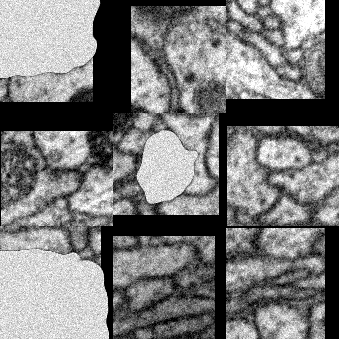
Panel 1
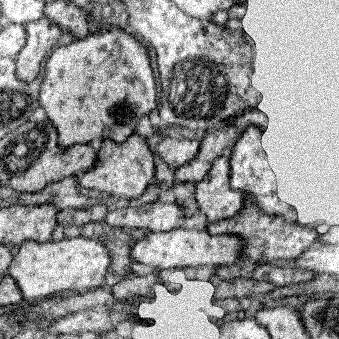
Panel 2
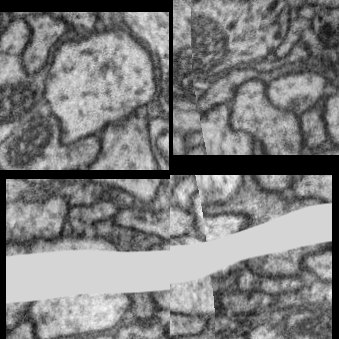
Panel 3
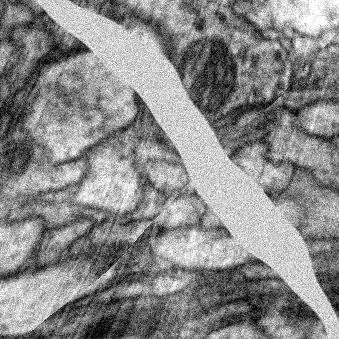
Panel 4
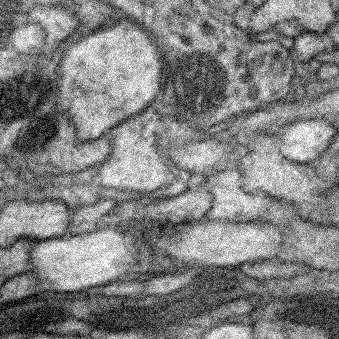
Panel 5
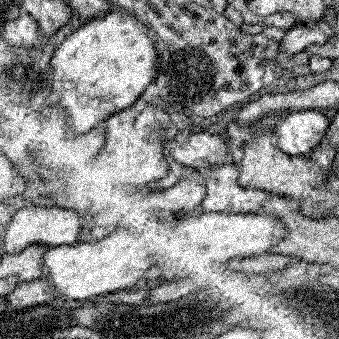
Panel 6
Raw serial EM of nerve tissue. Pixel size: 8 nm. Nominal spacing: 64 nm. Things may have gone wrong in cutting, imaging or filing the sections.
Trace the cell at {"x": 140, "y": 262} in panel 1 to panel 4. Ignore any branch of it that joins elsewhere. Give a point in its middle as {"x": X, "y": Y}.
{"x": 195, "y": 249}

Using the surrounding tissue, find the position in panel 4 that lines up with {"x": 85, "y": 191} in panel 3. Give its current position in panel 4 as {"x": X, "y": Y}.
{"x": 61, "y": 213}

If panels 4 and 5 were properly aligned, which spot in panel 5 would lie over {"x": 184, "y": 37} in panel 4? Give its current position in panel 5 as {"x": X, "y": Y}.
{"x": 172, "y": 49}

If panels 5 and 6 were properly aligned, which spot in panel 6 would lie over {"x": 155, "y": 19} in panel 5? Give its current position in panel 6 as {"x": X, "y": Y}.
{"x": 146, "y": 11}

